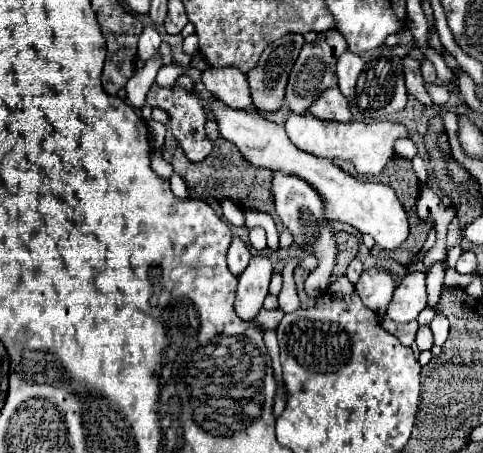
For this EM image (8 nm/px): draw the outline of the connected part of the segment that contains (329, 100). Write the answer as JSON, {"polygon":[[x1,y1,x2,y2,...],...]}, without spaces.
{"polygon":[[333,87,329,91,325,91,311,107,309,113,315,115,317,119,325,119,325,121,351,121,351,111,349,111,349,103,345,101,343,93,339,91,339,87]]}

